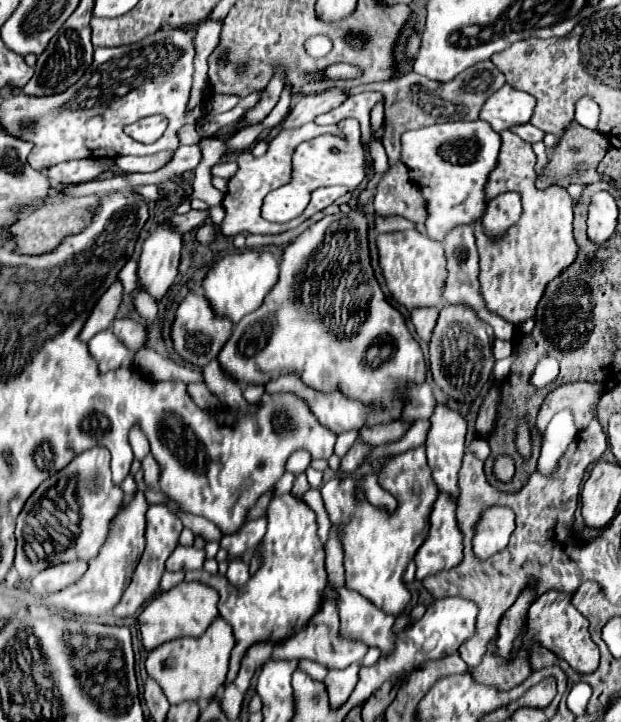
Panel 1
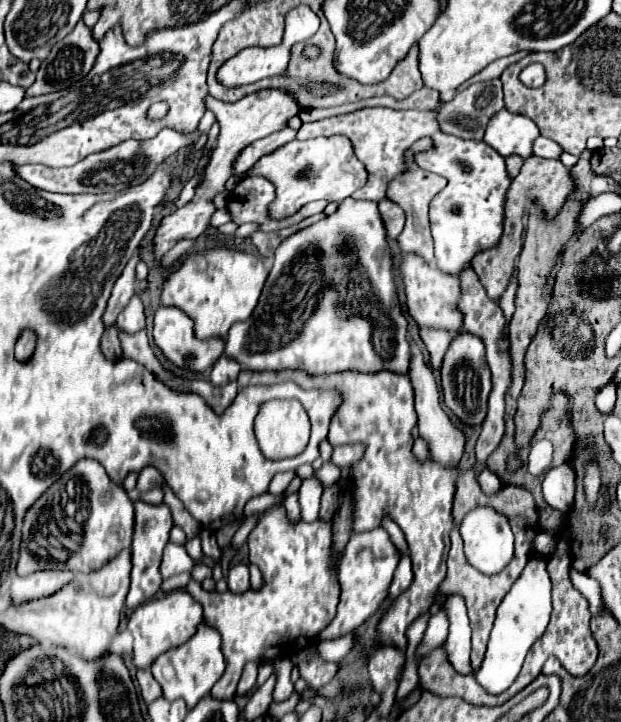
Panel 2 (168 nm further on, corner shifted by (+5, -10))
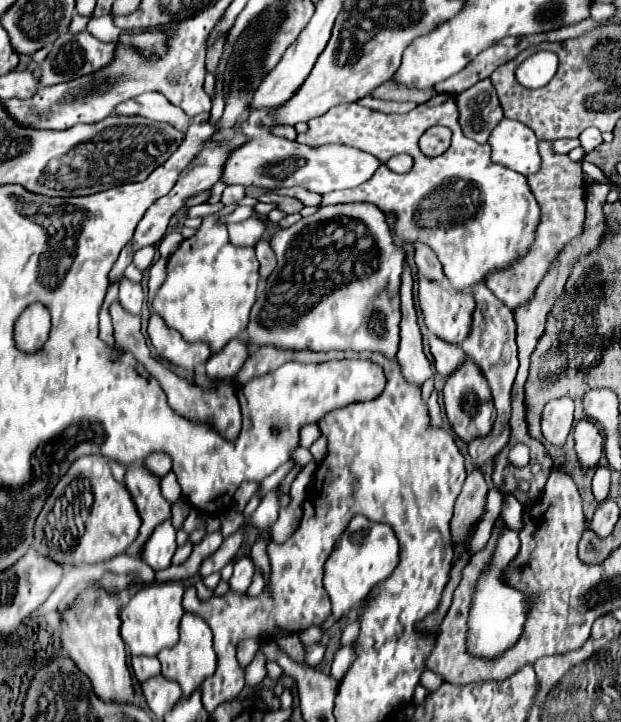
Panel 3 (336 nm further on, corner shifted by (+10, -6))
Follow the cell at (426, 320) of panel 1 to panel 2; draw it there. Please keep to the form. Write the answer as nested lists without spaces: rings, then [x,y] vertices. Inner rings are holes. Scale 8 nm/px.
[[[420,328],[420,338],[430,354],[432,368],[440,368],[442,354],[446,352],[446,346],[450,344],[452,334],[446,330],[438,330],[438,328]]]

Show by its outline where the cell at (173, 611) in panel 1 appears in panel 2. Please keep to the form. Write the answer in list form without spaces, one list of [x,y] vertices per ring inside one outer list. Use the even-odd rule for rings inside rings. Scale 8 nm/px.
[[[174,590],[164,598],[150,600],[134,610],[128,620],[128,630],[134,636],[134,664],[136,668],[150,668],[150,664],[170,648],[182,646],[196,634],[198,624],[202,624],[202,606],[184,590]]]

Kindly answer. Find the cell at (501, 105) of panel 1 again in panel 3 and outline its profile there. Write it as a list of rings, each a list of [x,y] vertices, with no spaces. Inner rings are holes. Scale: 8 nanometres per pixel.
[[[503,118],[493,130],[489,144],[493,148],[493,162],[511,168],[519,174],[535,174],[541,166],[541,156],[537,152],[535,132],[517,120]]]

